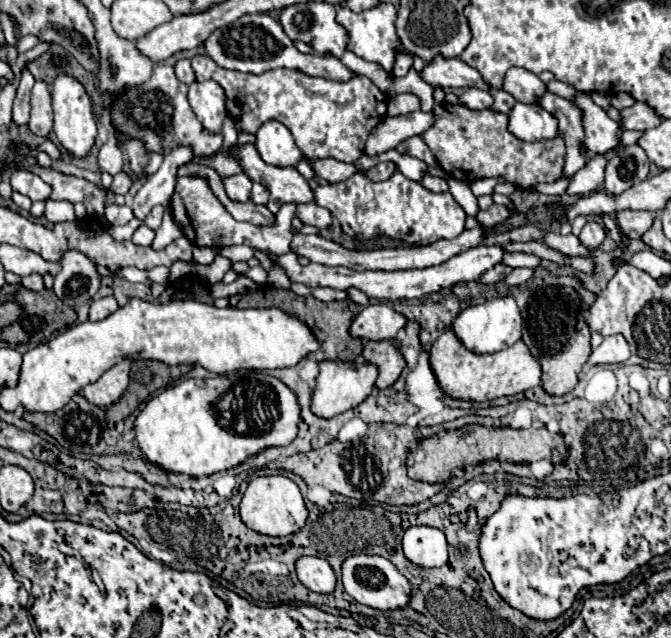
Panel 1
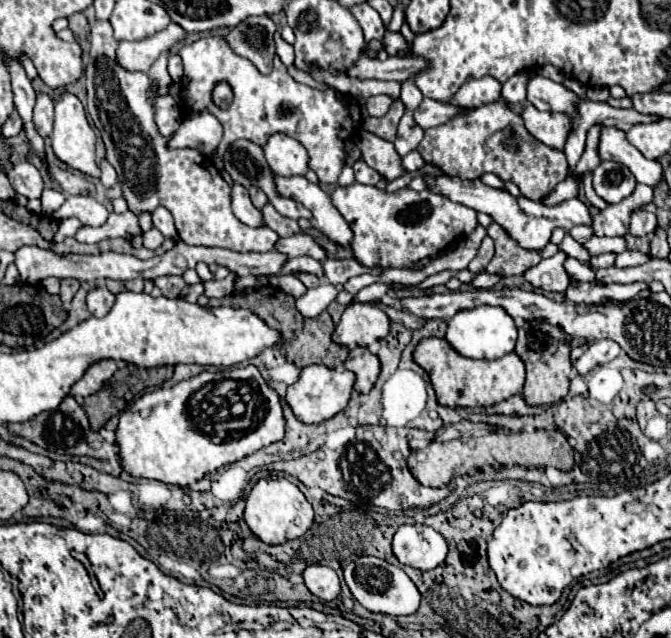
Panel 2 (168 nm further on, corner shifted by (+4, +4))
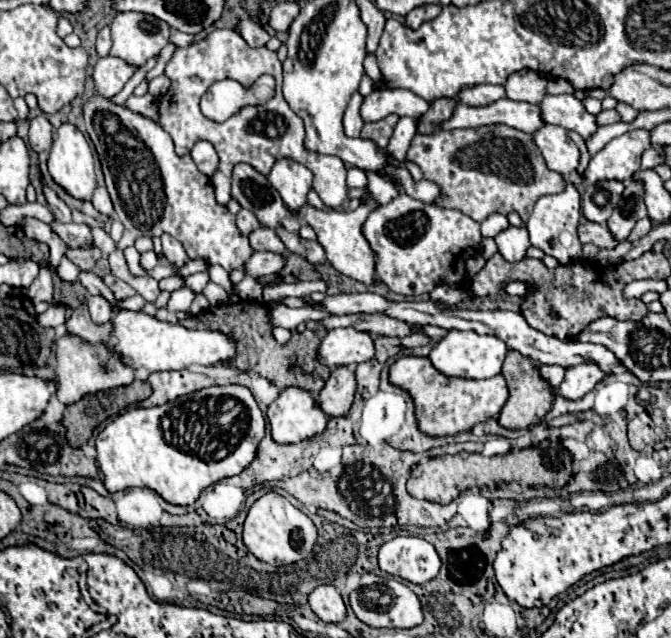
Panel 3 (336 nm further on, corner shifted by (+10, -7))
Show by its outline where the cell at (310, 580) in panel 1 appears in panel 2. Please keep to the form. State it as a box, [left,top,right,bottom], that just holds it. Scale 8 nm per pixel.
[302,564,340,600]

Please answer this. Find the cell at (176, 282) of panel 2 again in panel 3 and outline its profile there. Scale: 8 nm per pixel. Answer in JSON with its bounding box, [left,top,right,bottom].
[84,93,254,303]

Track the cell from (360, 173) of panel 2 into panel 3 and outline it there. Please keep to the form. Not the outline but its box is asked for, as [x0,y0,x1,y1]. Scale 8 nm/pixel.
[348,167,368,187]

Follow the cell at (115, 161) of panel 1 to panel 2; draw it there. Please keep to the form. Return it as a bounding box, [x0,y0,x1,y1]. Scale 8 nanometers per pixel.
[100,158,116,188]

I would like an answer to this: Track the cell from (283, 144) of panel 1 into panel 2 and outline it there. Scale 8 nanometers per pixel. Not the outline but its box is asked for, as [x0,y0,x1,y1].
[264,134,308,176]

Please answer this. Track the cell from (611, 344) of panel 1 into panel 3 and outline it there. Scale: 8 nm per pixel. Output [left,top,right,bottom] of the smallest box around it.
[558,363,604,401]

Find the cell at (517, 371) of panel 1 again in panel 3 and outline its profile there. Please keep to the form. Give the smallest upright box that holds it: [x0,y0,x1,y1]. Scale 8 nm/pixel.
[388,355,508,437]

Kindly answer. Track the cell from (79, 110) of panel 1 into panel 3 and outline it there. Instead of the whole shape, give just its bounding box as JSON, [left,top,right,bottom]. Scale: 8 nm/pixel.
[48,123,96,201]

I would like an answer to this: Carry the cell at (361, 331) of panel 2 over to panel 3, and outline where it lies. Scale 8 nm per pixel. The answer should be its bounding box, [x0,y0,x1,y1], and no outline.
[318,327,374,367]

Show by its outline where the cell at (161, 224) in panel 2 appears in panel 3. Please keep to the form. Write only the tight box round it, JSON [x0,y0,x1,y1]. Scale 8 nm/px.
[162,235,188,267]

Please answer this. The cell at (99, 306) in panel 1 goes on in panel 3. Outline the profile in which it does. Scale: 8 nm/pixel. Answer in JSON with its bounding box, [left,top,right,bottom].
[88,295,112,323]

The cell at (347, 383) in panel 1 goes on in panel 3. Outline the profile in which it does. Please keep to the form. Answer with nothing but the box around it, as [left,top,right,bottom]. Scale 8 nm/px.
[266,387,328,443]

